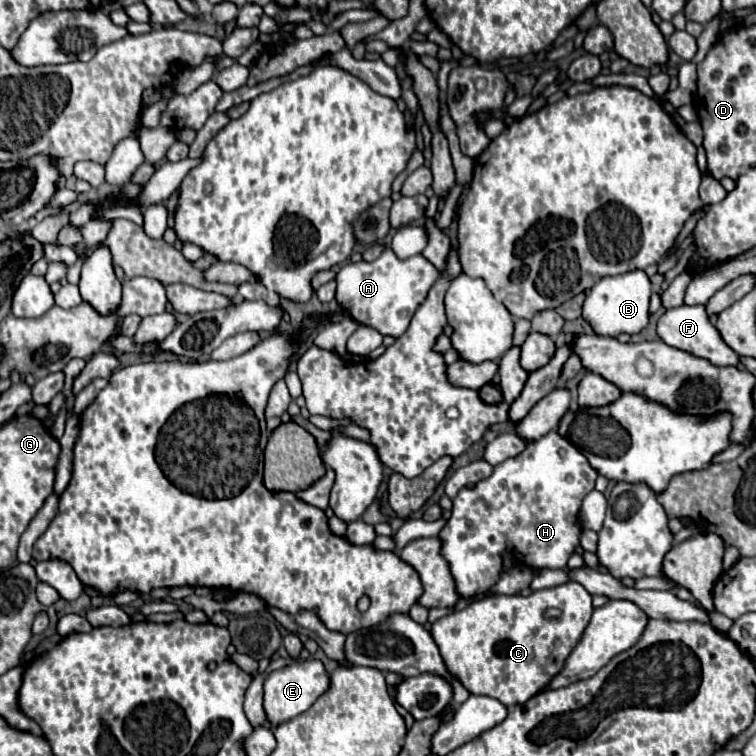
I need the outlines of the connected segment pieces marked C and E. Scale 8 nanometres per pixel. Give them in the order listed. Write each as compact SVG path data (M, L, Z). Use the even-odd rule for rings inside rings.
M567 581L557 587L533 591L527 597L487 595L463 611L437 619L431 635L447 669L455 673L473 695L489 695L509 707L527 703L549 687L551 679L561 673L573 647L581 641L591 615L591 593L585 591L581 583ZM547 607L561 609L561 619L543 619L543 609Z
M319 659L295 661L293 665L283 667L279 671L273 671L271 675L267 675L263 689L265 689L263 699L265 699L267 719L273 725L281 725L293 717L297 717L299 713L307 711L317 701L317 697L321 697L329 689L329 673Z

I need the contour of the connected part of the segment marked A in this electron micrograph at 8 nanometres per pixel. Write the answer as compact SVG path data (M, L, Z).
M385 249L379 259L365 263L347 263L337 273L337 303L359 323L377 329L381 335L399 337L409 327L417 307L425 301L437 281L439 271L423 255L399 259L393 249Z

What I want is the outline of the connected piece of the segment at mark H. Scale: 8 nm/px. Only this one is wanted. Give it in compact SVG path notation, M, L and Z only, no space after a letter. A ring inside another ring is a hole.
M549 431L541 439L527 445L523 453L513 459L499 463L491 477L479 481L473 489L461 489L453 499L453 511L447 527L439 533L443 539L443 555L449 561L451 575L455 577L457 591L461 597L479 595L483 597L501 575L501 553L511 551L519 563L531 569L565 569L567 559L579 545L581 525L577 519L581 501L595 489L597 471L589 467L589 461L569 439Z

